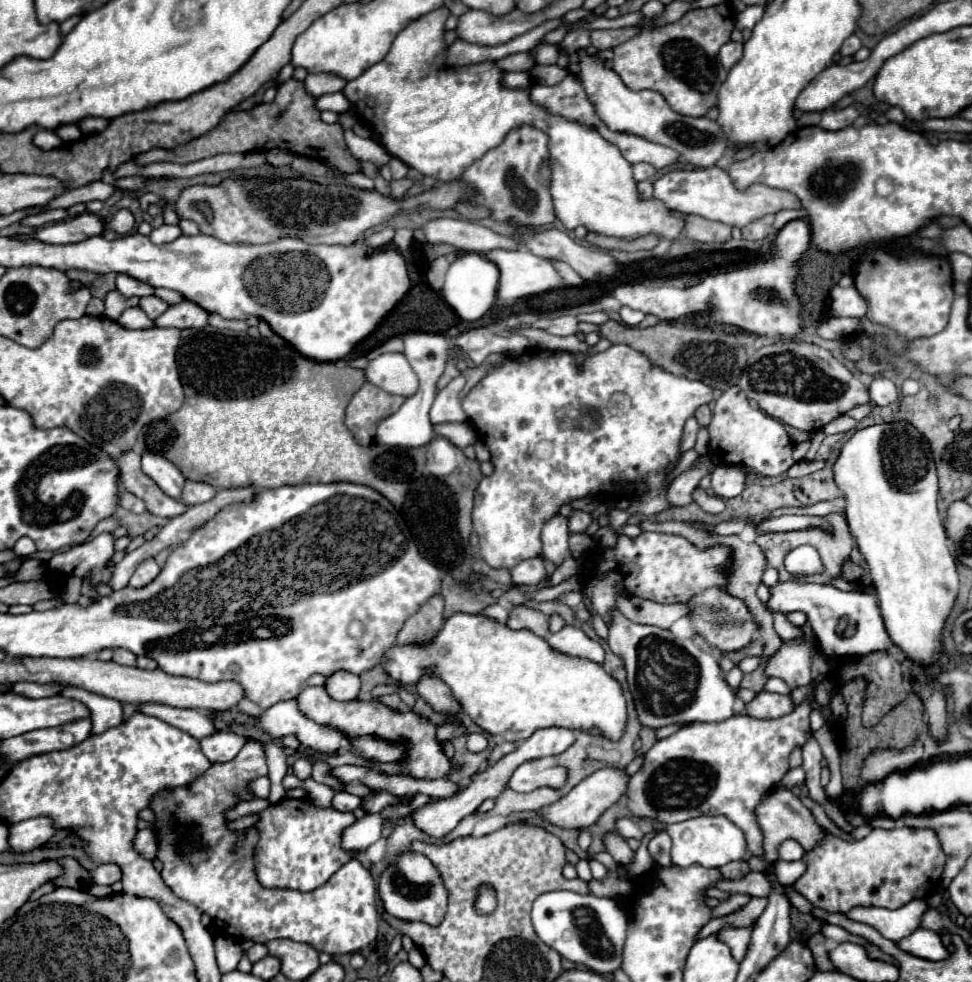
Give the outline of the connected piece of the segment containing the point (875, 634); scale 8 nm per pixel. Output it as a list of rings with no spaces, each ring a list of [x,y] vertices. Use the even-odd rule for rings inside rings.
[[[783,582],[771,588],[771,610],[781,610],[781,612],[793,612],[801,610],[807,614],[811,628],[815,630],[821,650],[827,656],[865,656],[871,652],[895,652],[901,654],[901,648],[891,642],[887,636],[881,610],[877,604],[877,598],[867,592],[843,592],[835,586],[829,584],[799,584],[799,582]],[[841,616],[849,616],[857,624],[857,632],[851,638],[837,636],[835,628]]]

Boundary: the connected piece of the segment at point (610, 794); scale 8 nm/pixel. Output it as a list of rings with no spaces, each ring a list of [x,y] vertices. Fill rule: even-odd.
[[[603,768],[597,770],[595,774],[587,776],[583,782],[579,782],[575,788],[571,788],[571,792],[567,792],[563,798],[559,798],[557,802],[545,806],[541,810],[541,818],[547,820],[549,824],[555,824],[559,828],[577,828],[577,830],[585,830],[591,824],[595,824],[599,820],[599,816],[619,800],[621,794],[625,794],[625,784],[627,784],[629,776],[625,774],[625,770],[615,770],[615,768]]]

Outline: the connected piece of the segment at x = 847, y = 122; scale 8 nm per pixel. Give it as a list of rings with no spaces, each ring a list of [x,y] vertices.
[[[853,106],[843,108],[843,110],[825,110],[819,126],[823,130],[843,130],[843,128],[851,126],[857,116],[859,116],[859,112]]]

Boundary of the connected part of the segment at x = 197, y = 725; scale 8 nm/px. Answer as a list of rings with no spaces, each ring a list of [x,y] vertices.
[[[143,702],[137,704],[137,710],[141,710],[147,716],[155,716],[161,718],[163,722],[185,730],[187,734],[191,734],[193,738],[201,738],[201,736],[209,736],[213,732],[217,732],[213,728],[213,724],[209,724],[209,720],[205,720],[205,712],[203,710],[179,710],[179,708],[171,708],[165,704],[155,704],[155,702]]]

